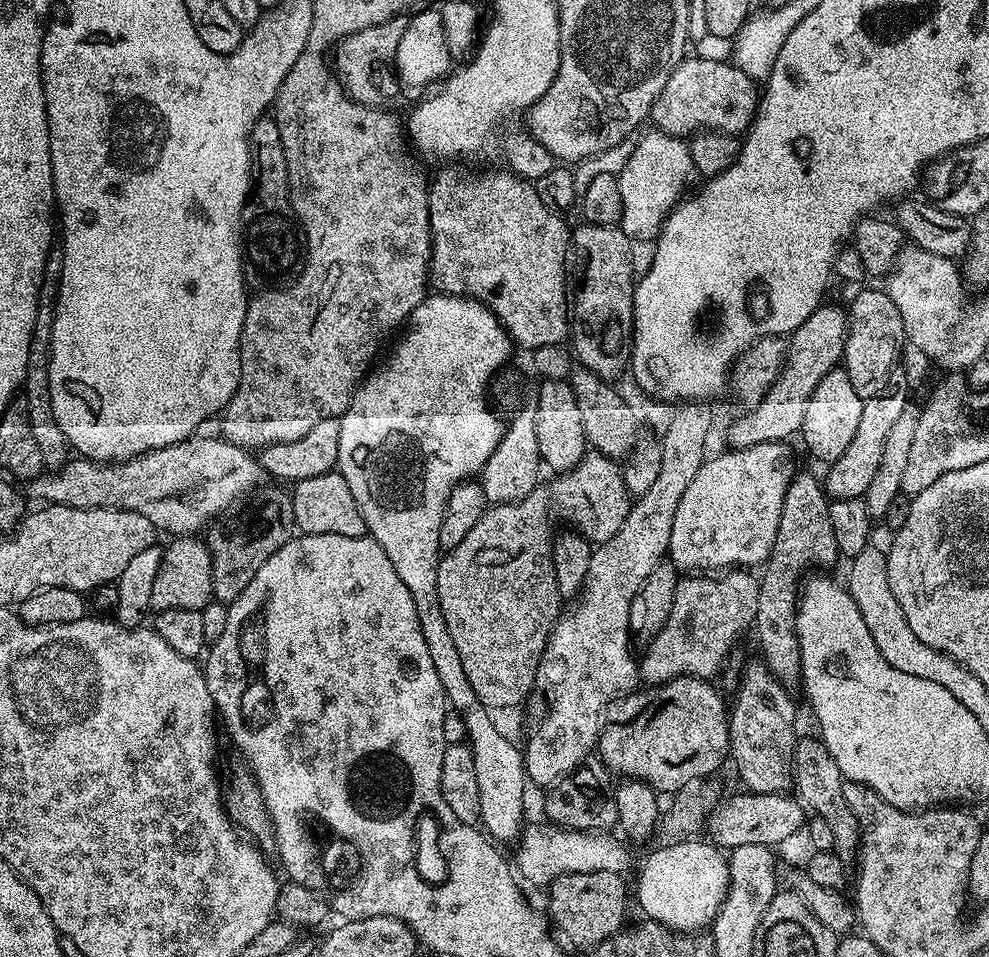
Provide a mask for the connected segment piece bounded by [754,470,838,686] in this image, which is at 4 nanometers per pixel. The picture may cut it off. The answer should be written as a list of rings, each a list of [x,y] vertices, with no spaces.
[[[797,471],[786,490],[778,534],[772,552],[768,555],[766,567],[763,569],[763,571],[765,570],[764,576],[759,577],[758,614],[754,625],[756,640],[760,643],[761,653],[759,652],[759,655],[767,664],[768,669],[786,686],[792,686],[792,683],[795,685],[801,679],[799,638],[796,633],[798,593],[802,587],[802,577],[800,578],[800,575],[803,574],[804,568],[810,567],[811,564],[832,564],[835,560],[838,560],[834,530],[830,523],[829,503],[830,497],[822,487],[818,476],[816,480],[815,474],[812,472]]]

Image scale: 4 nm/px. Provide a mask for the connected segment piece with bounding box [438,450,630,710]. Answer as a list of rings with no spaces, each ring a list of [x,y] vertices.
[[[591,450],[567,474],[557,475],[556,480],[541,483],[530,494],[509,504],[493,504],[478,518],[478,526],[458,542],[458,546],[447,549],[440,557],[438,566],[438,602],[450,626],[450,638],[458,646],[462,667],[474,694],[484,707],[516,708],[528,695],[533,695],[536,671],[542,654],[548,645],[552,628],[562,615],[560,591],[556,588],[552,565],[552,542],[554,527],[552,520],[561,516],[569,520],[571,527],[579,532],[589,544],[605,544],[622,526],[628,516],[630,497],[624,490],[624,473],[621,465],[601,452]]]

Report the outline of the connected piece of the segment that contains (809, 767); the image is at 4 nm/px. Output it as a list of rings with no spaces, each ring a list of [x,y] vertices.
[[[820,738],[814,740],[797,739],[796,747],[792,749],[792,779],[795,787],[800,787],[798,799],[809,813],[820,816],[829,824],[834,837],[832,851],[842,858],[845,866],[851,865],[857,859],[860,851],[860,827],[858,818],[854,818],[854,810],[842,795],[842,786],[846,782],[838,768],[837,762],[831,757],[830,750]]]

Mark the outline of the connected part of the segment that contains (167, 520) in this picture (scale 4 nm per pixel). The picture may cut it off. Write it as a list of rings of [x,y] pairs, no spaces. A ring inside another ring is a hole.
[[[204,435],[190,436],[132,460],[111,464],[72,458],[61,468],[45,471],[27,481],[26,492],[28,488],[29,497],[44,499],[40,501],[48,504],[137,512],[142,518],[150,518],[161,533],[173,532],[171,535],[176,538],[196,534],[200,527],[201,531],[209,522],[223,517],[231,504],[259,489],[260,479],[266,476],[259,459],[249,449],[234,446],[219,435]]]

